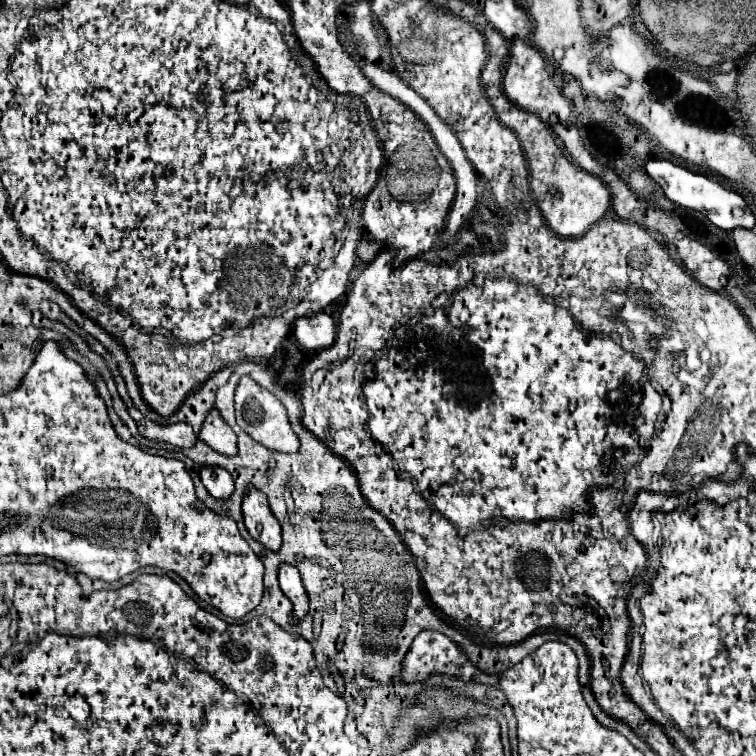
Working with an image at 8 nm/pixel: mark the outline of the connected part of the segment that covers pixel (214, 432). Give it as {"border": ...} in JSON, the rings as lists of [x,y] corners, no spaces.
{"border":[[[216,408],[208,412],[208,416],[200,428],[200,440],[204,440],[210,448],[214,448],[220,454],[226,454],[226,456],[236,454],[236,434],[222,420],[222,416]]]}

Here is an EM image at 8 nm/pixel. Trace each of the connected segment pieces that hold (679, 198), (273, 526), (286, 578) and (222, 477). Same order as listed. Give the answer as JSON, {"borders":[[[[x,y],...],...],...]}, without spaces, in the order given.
{"borders":[[[[648,160],[644,164],[644,170],[654,182],[658,182],[662,186],[668,200],[672,200],[672,202],[676,202],[676,204],[680,204],[684,208],[702,212],[714,226],[718,226],[722,230],[732,230],[732,228],[738,228],[738,226],[742,226],[742,228],[752,228],[754,226],[754,216],[752,216],[752,212],[748,208],[738,218],[732,214],[734,208],[742,208],[742,196],[738,196],[732,190],[726,190],[718,182],[714,182],[714,180],[702,176],[702,174],[694,174],[694,172],[690,172],[690,170],[682,168],[682,166],[676,166],[672,162],[668,162],[668,160]]],[[[250,486],[242,500],[242,512],[250,536],[276,552],[282,544],[282,532],[278,520],[268,506],[268,498],[258,488]]],[[[280,564],[278,580],[280,580],[282,592],[294,604],[294,616],[304,618],[308,614],[308,594],[306,594],[306,588],[302,584],[298,568],[292,564]]],[[[202,466],[200,478],[214,498],[228,498],[234,492],[232,476],[220,466]]]]}

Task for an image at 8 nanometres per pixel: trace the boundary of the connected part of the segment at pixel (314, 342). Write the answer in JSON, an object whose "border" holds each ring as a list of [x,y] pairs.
{"border":[[[316,312],[312,316],[296,320],[294,332],[296,332],[298,342],[306,350],[312,350],[312,352],[324,350],[324,348],[332,346],[334,340],[336,340],[334,318],[326,312]]]}

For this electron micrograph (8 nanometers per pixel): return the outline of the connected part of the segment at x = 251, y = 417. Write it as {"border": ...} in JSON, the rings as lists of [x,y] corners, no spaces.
{"border":[[[242,376],[236,386],[236,422],[246,434],[250,434],[256,442],[264,444],[266,448],[280,452],[296,452],[296,448],[300,446],[298,436],[292,432],[288,412],[282,406],[282,402],[258,382],[254,382],[250,376]]]}

